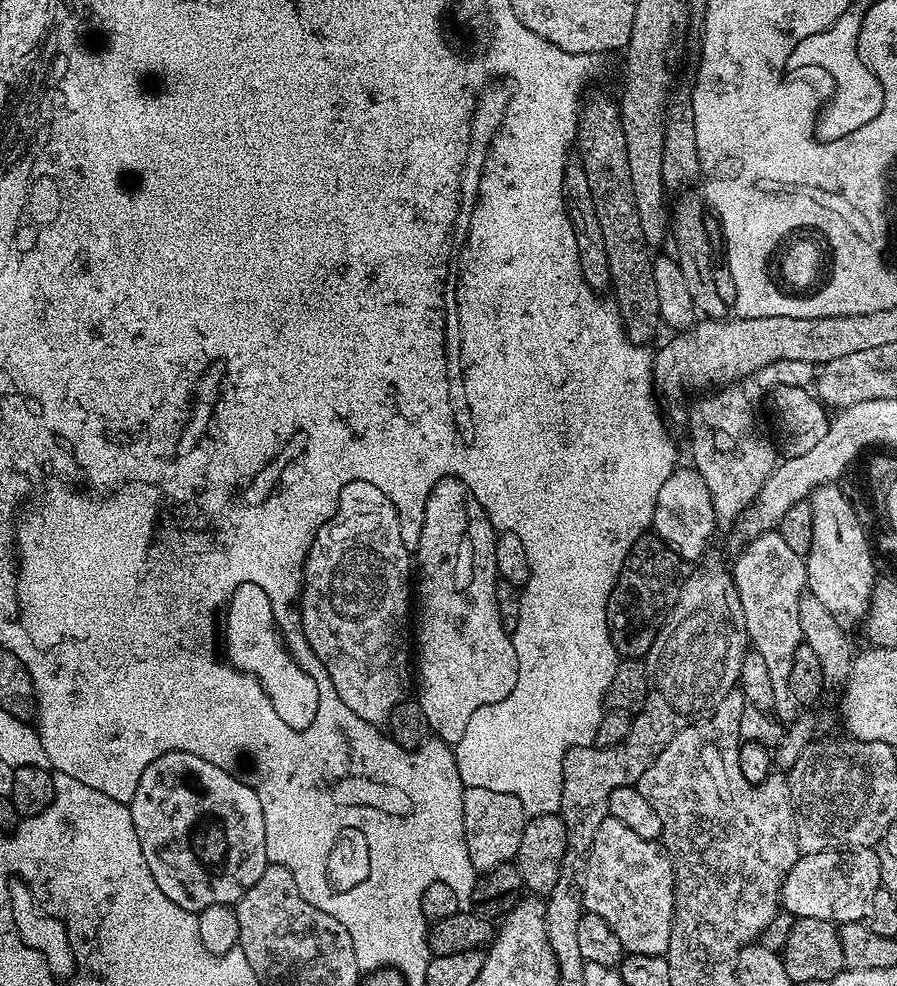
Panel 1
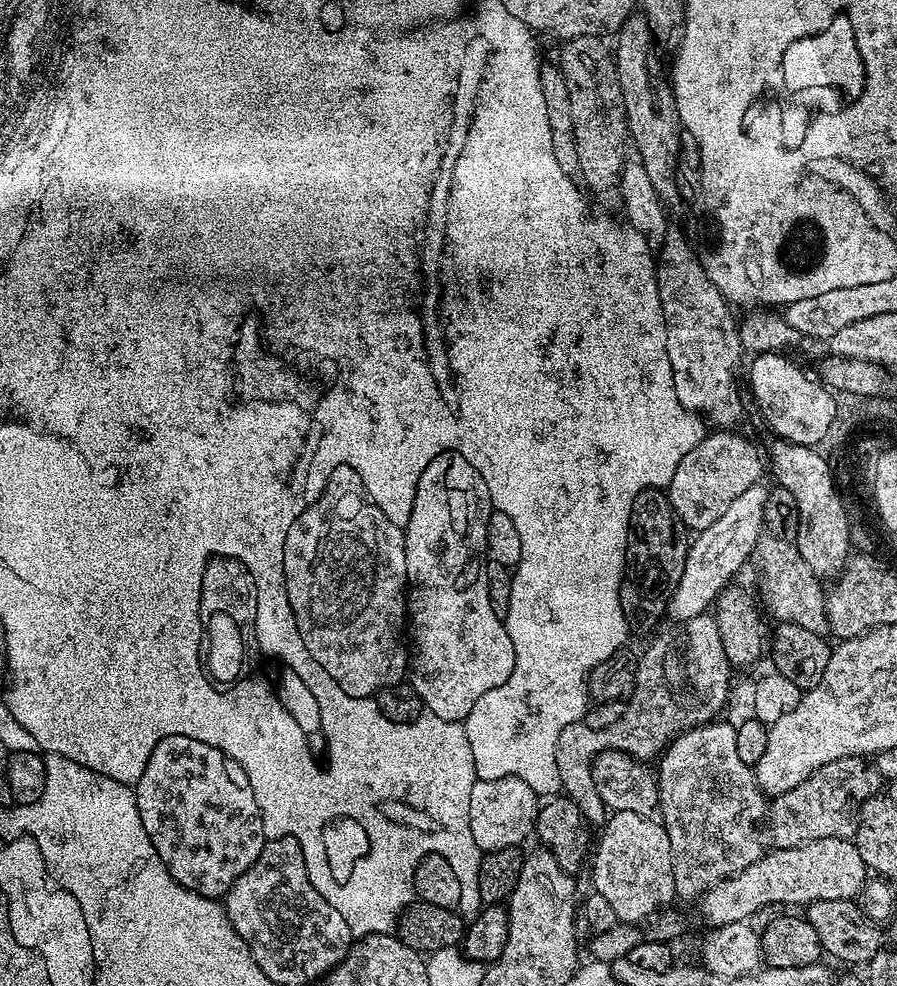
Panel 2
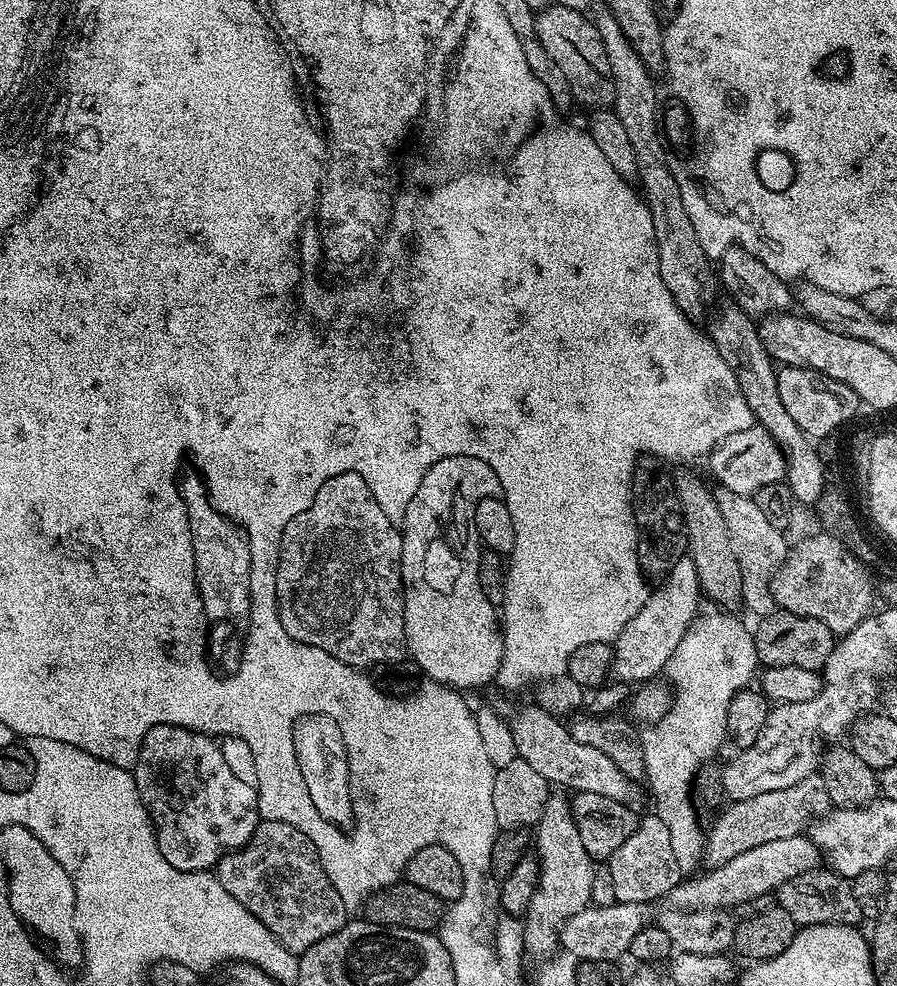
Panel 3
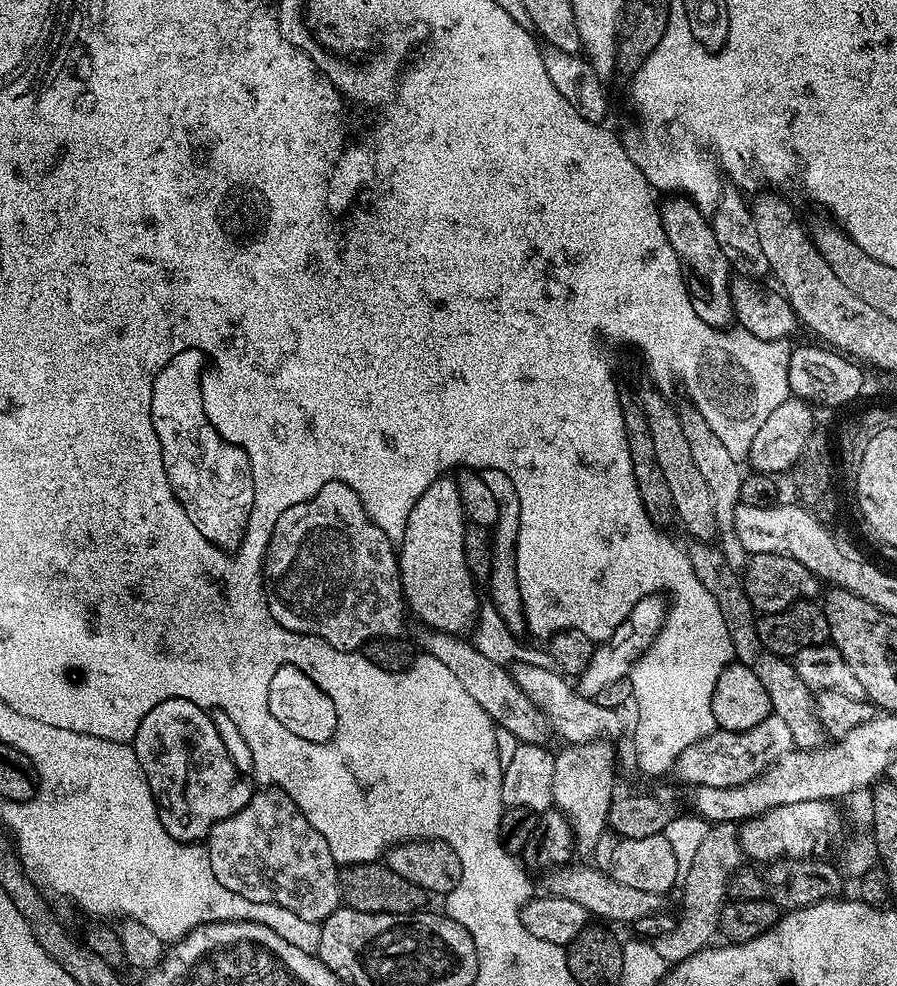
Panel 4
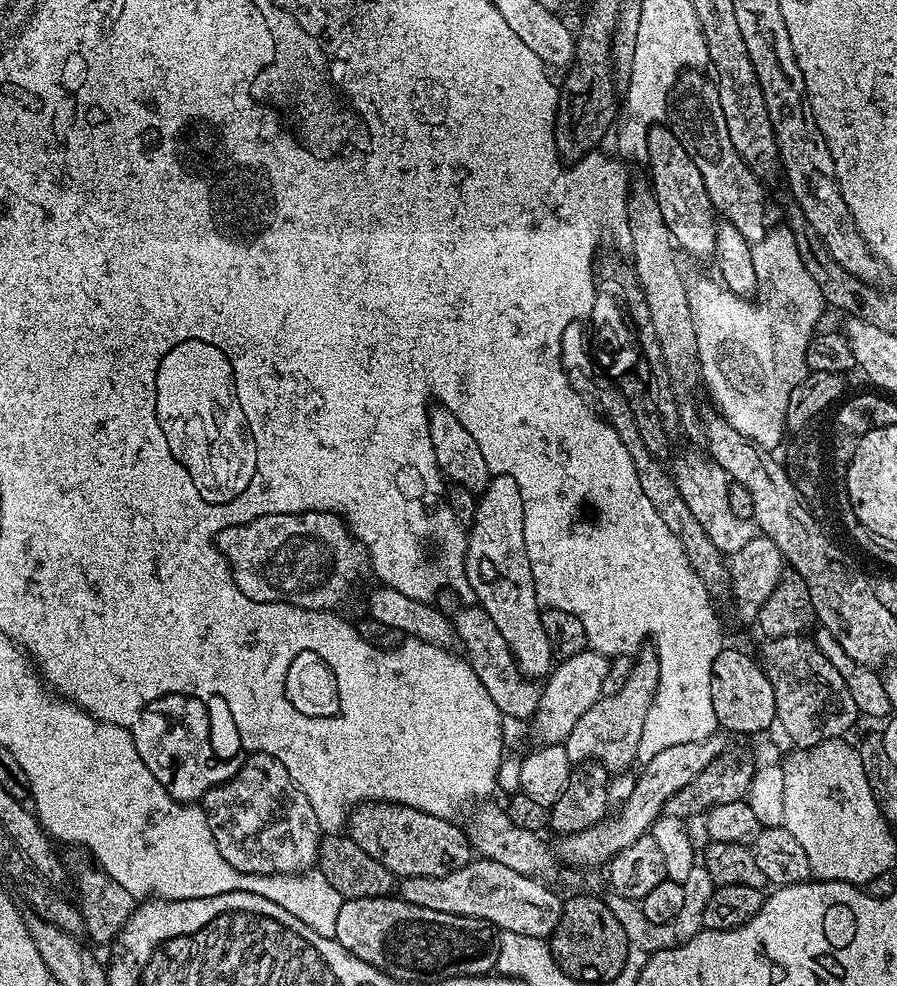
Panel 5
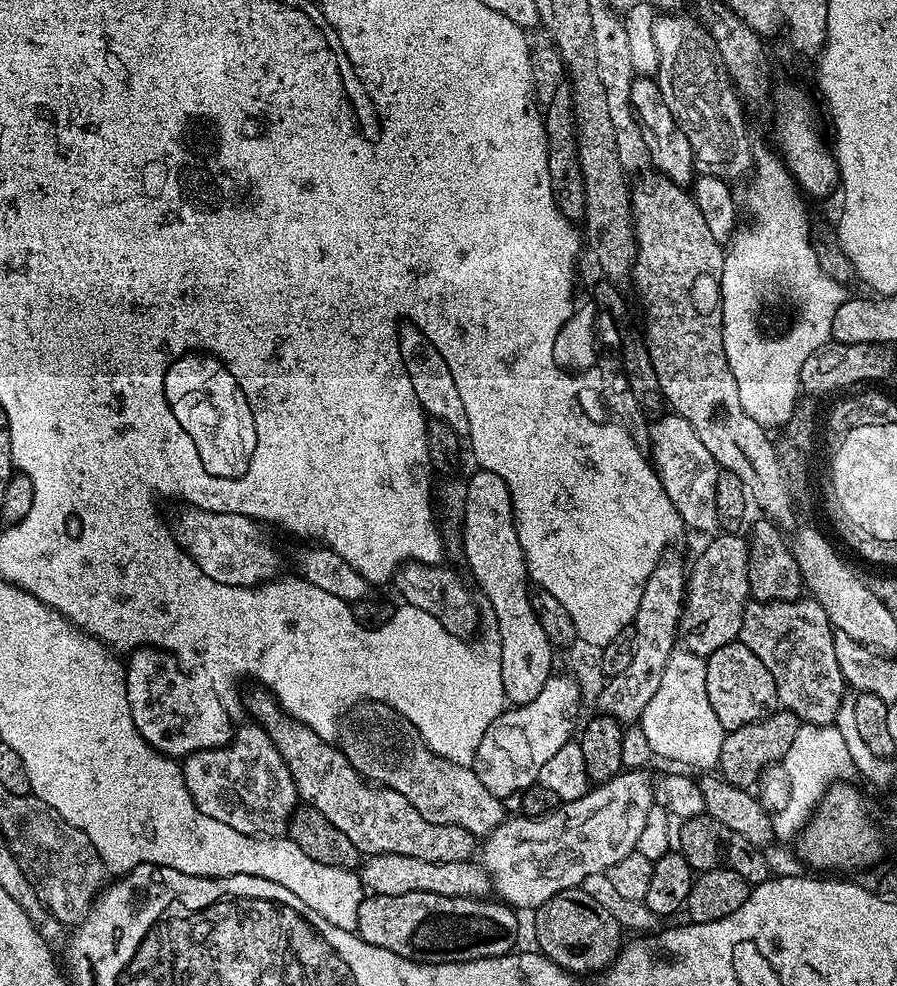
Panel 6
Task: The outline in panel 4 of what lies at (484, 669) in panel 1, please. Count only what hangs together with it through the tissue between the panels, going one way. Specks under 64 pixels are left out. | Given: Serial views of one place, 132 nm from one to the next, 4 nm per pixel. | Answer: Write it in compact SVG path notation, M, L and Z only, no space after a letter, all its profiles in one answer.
M452 478L433 482L418 498L414 510L410 510L404 538L398 544L398 559L407 611L411 615L413 612L428 630L460 636L478 619L478 585L470 574L470 566L466 566L466 517L460 486L455 479L448 479Z

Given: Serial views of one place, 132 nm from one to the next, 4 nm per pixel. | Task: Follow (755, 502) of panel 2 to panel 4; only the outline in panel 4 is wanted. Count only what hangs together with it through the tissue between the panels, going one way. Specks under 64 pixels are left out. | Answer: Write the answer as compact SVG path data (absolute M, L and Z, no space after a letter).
M653 594L642 598L638 606L618 626L618 630L612 635L612 639L601 643L593 651L590 658L590 666L578 677L578 691L580 695L595 698L598 690L606 686L611 680L618 680L627 677L639 665L640 658L647 654L656 641L656 636L666 627L667 618L670 616L670 604L664 601L665 597L660 594Z

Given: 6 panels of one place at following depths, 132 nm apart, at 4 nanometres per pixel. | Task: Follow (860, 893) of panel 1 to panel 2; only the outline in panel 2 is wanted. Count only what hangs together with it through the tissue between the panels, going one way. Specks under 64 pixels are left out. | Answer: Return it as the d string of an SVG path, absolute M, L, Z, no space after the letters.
M831 836L811 840L793 848L765 851L758 862L746 866L738 874L719 880L713 888L699 897L700 912L708 926L747 921L754 911L772 903L807 906L816 900L856 900L870 870L852 840Z

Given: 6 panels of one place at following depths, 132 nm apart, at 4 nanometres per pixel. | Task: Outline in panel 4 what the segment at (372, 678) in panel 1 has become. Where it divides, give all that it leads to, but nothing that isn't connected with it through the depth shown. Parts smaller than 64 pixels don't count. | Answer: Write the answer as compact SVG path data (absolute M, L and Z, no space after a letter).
M340 480L323 484L311 500L286 510L286 514L282 514L282 518L275 520L271 535L270 542L268 543L268 553L264 555L264 571L262 575L266 581L268 609L272 611L272 617L287 632L293 633L300 638L323 640L324 643L334 646L339 652L350 653L363 649L369 642L392 642L397 638L403 637L400 635L404 632L406 601L404 599L404 588L400 585L400 561L397 549L394 547L394 541L369 518L368 511L362 506L358 494L354 494L354 490L350 486L346 486Z

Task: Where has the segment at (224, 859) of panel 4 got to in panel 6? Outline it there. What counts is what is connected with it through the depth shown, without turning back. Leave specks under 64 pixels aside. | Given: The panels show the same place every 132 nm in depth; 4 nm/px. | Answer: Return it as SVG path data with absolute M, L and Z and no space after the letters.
M241 723L230 743L183 757L182 771L186 790L202 814L226 822L238 834L280 838L287 833L292 813L298 807L294 778L270 734L259 724Z

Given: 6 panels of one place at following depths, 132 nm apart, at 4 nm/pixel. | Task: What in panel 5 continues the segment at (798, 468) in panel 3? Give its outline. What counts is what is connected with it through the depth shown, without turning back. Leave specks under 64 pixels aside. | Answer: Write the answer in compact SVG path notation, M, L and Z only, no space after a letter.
M663 123L655 124L649 130L646 150L646 166L652 171L652 192L656 195L658 210L662 210L662 218L677 249L681 253L689 252L692 256L711 257L716 245L718 213L712 207L710 194L706 194L706 182L702 182L702 173L699 172L698 166L694 166L694 158L686 154L676 133Z

